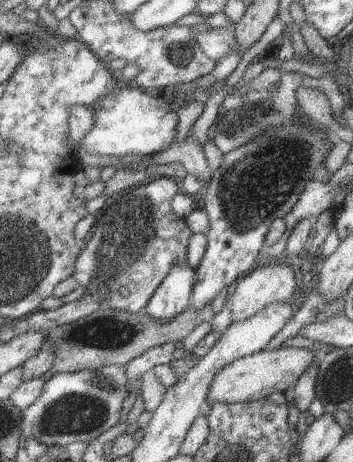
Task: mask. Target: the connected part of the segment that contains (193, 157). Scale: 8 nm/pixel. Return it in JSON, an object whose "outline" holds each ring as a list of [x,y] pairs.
{"outline":[[[192,136],[181,143],[170,143],[168,147],[158,151],[154,162],[165,164],[173,161],[182,165],[181,173],[190,173],[196,176],[203,184],[208,184],[211,171],[208,168],[202,147]]]}

